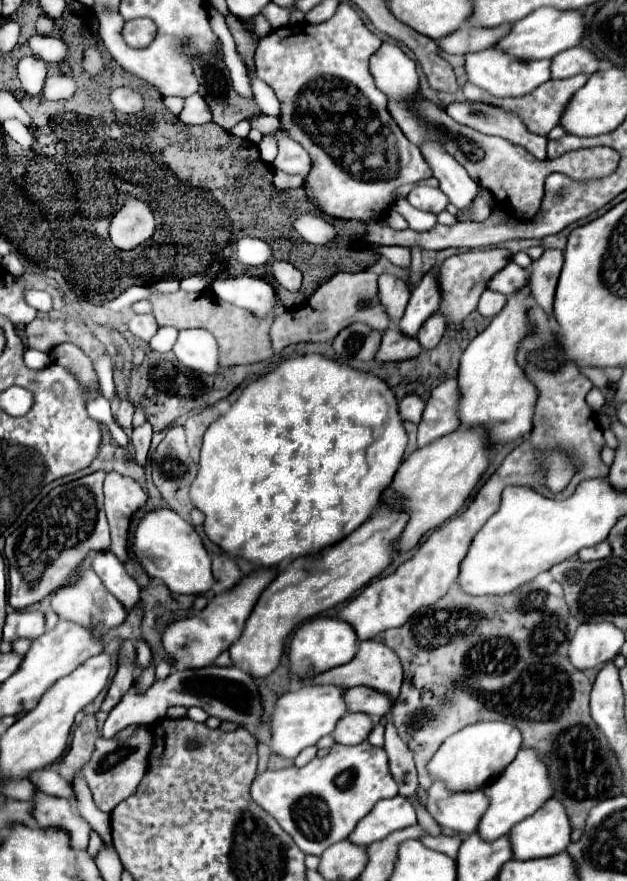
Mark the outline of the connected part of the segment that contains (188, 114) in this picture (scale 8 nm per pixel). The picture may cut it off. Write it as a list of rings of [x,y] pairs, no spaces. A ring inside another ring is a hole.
[[[191,95],[186,99],[186,107],[182,109],[182,113],[178,115],[180,117],[180,121],[184,121],[186,125],[194,125],[194,123],[198,123],[200,119],[204,119],[204,123],[212,117],[212,113],[210,113],[210,107],[206,107],[204,105],[206,101],[204,101],[204,97],[202,95]],[[198,103],[202,103],[202,111],[198,111]]]

